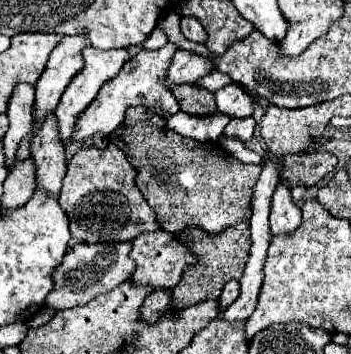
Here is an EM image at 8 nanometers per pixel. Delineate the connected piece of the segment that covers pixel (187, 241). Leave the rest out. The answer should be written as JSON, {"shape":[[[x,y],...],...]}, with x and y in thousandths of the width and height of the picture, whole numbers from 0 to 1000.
{"shape":[[[707,630],[655,636],[627,658],[593,658],[570,641],[530,641],[501,658],[501,675],[513,681],[513,692],[541,703],[541,715],[558,726],[558,743],[524,760],[507,805],[484,816],[484,850],[496,873],[530,873],[587,845],[621,845],[632,828],[632,811],[655,788],[678,794],[689,782],[695,754],[712,726],[712,692],[718,692]]]}

